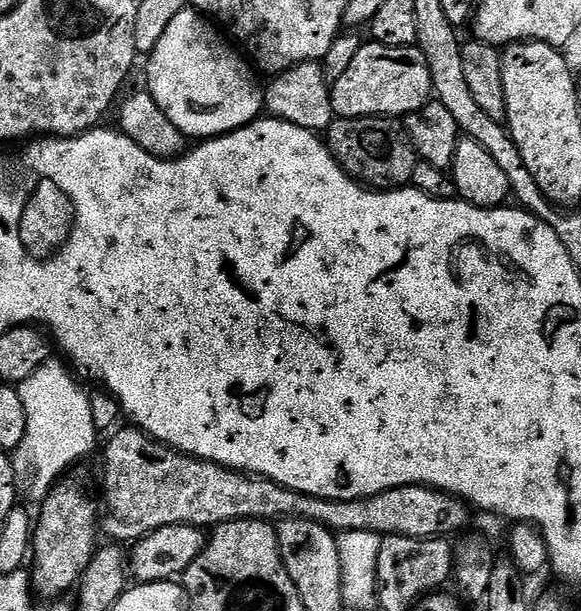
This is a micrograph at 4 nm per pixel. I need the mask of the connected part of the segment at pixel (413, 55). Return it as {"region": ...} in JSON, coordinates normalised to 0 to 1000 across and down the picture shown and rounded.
{"region":[[[644,69],[627,70],[601,115],[570,137],[573,180],[583,193],[697,193],[706,183],[725,180],[725,173],[737,170],[744,157],[738,108],[731,101],[731,88],[725,88],[718,75],[671,79]]]}

